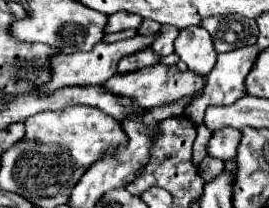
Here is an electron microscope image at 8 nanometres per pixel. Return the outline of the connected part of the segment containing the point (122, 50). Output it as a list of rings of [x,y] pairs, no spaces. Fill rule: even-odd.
[[[156,34],[152,36],[134,36],[130,40],[122,40],[122,42],[100,42],[96,44],[90,52],[74,52],[74,54],[56,54],[52,56],[52,80],[48,84],[44,84],[44,88],[38,88],[36,92],[52,92],[52,88],[64,88],[64,86],[88,86],[88,84],[104,84],[108,78],[114,76],[116,72],[116,64],[120,62],[120,58],[132,56],[140,50],[146,50],[154,44]]]

